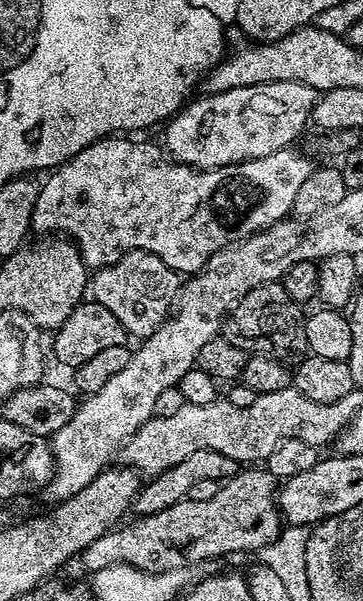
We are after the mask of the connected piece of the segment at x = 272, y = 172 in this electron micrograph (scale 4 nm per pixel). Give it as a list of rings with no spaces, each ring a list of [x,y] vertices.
[[[104,138],[81,149],[76,156],[72,156],[64,164],[59,165],[48,175],[51,177],[47,181],[42,181],[39,197],[31,215],[31,227],[35,232],[62,234],[64,237],[70,238],[83,256],[84,264],[91,270],[105,268],[108,264],[115,263],[116,260],[123,257],[124,252],[152,252],[157,258],[161,258],[161,262],[165,262],[165,266],[169,266],[177,274],[183,274],[183,272],[185,272],[184,274],[199,273],[205,268],[210,256],[217,254],[222,248],[237,245],[238,242],[246,240],[247,237],[264,231],[276,224],[278,220],[284,219],[288,215],[287,211],[290,213],[294,209],[297,190],[301,190],[301,185],[304,184],[305,178],[309,178],[313,167],[312,161],[307,161],[301,153],[295,152],[296,150],[284,150],[262,156],[256,160],[243,160],[240,164],[226,164],[223,168],[200,170],[190,168],[188,164],[177,164],[174,160],[165,158],[164,149],[160,145],[159,149],[155,144],[146,144],[143,140],[131,139],[135,138]]]

